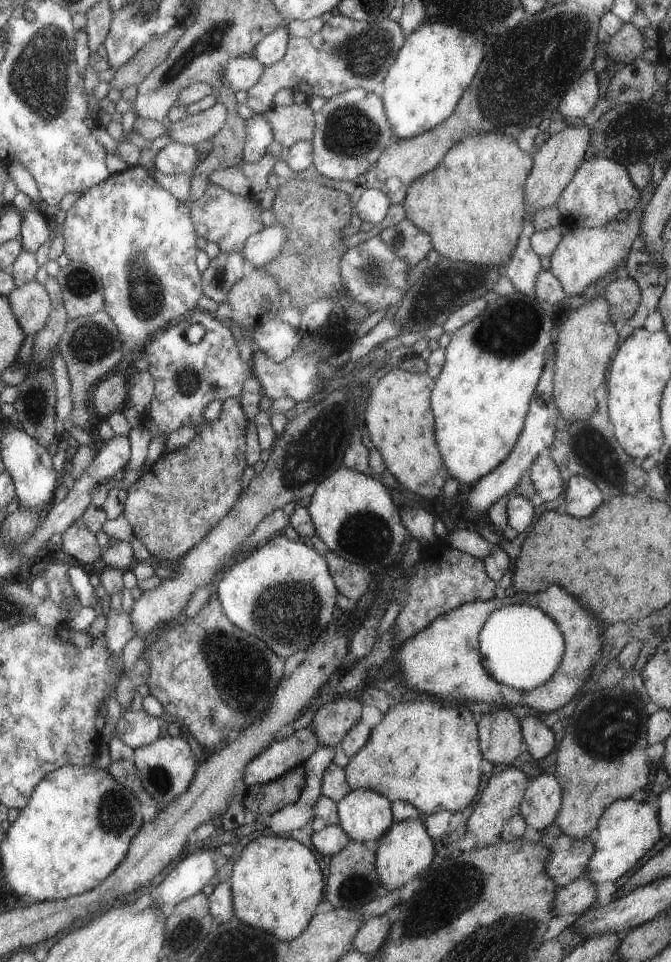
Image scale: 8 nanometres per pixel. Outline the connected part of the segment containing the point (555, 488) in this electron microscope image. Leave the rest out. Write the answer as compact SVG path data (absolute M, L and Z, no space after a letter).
M547 450L539 453L537 458L533 459L527 472L537 501L555 500L561 494L563 481L561 481L557 465L547 454Z

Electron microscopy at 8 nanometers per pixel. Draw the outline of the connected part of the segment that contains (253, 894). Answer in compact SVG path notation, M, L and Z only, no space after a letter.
M280 835L259 836L251 840L232 865L231 876L214 886L208 896L208 911L212 926L216 927L229 918L237 917L239 922L260 931L272 934L280 941L293 940L315 914L315 906L322 900L323 874L309 848L291 838Z

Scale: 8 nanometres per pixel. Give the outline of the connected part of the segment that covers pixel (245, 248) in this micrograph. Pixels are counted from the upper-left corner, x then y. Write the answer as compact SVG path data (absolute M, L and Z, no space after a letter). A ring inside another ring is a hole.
M273 224L248 236L239 252L244 262L256 269L274 259L283 249L285 241L285 229L281 225Z

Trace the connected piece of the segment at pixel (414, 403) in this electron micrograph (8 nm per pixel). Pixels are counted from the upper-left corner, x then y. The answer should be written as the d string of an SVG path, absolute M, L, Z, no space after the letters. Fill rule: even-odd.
M392 369L376 383L372 383L363 421L372 446L381 455L386 475L393 478L405 491L412 492L426 502L439 501L441 487L448 478L434 439L430 411L433 385L434 379L426 372Z

